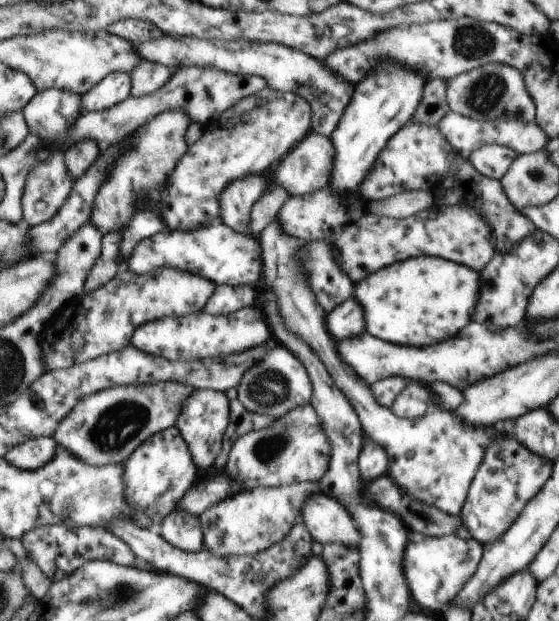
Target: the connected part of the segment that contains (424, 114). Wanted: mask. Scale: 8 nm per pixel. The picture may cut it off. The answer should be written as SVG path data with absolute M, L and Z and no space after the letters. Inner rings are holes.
M429 80L423 92L423 100L421 100L412 122L438 126L449 111L446 102L446 80Z

